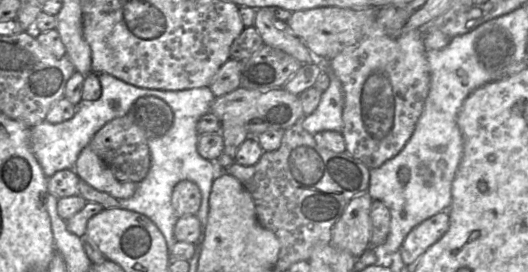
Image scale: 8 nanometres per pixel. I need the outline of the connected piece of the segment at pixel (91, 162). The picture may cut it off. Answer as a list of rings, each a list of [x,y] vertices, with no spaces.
[[[89,145],[79,153],[74,170],[81,180],[117,200],[131,197],[137,189],[138,183],[117,180]]]

